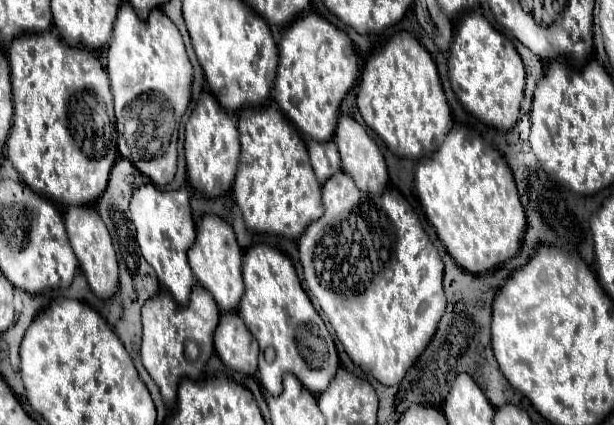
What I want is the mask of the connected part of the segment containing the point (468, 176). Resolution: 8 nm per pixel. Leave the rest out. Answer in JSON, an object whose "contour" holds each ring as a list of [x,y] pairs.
{"contour":[[[455,125],[435,153],[417,161],[415,189],[429,223],[437,231],[437,237],[443,241],[455,261],[459,261],[459,265],[463,265],[463,269],[467,269],[469,273],[489,271],[499,263],[511,259],[519,251],[525,229],[525,213],[519,201],[517,187],[503,155],[495,147],[487,145],[479,131],[465,125]]]}

